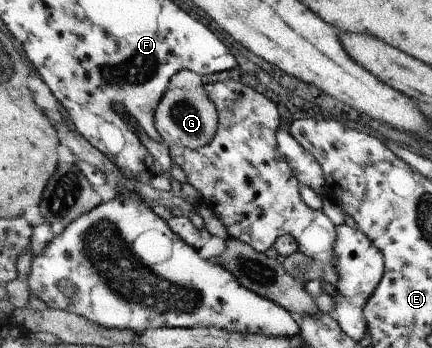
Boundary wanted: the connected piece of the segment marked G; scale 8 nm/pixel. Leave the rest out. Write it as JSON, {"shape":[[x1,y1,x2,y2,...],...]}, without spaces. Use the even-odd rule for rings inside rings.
{"shape":[[204,85,194,90,172,88,162,98,157,110,156,126,164,141,170,145,181,146,189,149,199,149,209,145,217,134,220,124,220,112,204,92]]}

